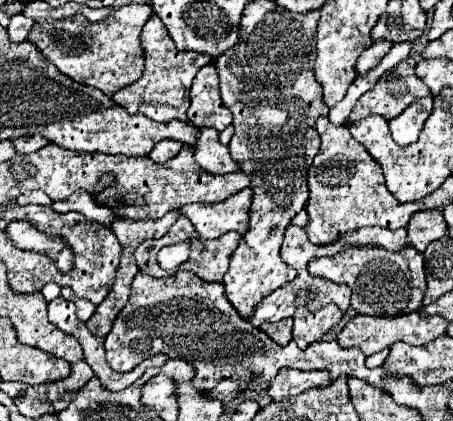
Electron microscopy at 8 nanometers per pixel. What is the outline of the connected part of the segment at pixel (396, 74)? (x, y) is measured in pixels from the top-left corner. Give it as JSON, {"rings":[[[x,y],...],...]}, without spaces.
{"rings":[[[406,58],[396,68],[388,70],[376,84],[376,88],[364,94],[352,114],[348,116],[348,124],[354,124],[370,114],[380,114],[384,120],[392,120],[400,116],[414,100],[430,96],[428,86],[420,82],[414,74],[416,60]]]}

